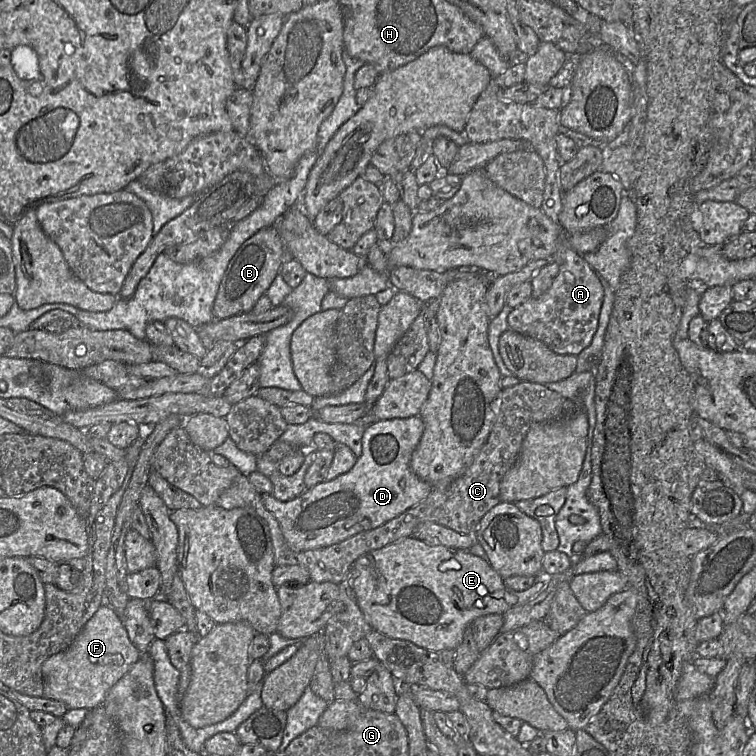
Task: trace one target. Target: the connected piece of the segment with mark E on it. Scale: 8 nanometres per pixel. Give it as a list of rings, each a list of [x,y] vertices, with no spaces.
[[[413,536],[363,554],[356,559],[350,570],[358,607],[375,631],[437,653],[457,649],[465,630],[478,617],[488,614],[504,615],[510,609],[536,597],[545,587],[546,577],[541,573],[535,577],[535,582],[529,589],[513,591],[505,586],[504,578],[485,558],[473,555],[469,550],[430,545]]]

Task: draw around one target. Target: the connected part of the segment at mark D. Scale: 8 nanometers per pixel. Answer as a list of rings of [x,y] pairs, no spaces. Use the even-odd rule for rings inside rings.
[[[420,416],[375,421],[366,426],[361,455],[350,471],[330,481],[320,482],[290,501],[279,501],[271,494],[261,495],[263,505],[277,520],[288,546],[294,551],[331,546],[355,534],[377,528],[425,500],[433,486],[417,477],[410,468],[412,453],[423,432],[424,423]]]

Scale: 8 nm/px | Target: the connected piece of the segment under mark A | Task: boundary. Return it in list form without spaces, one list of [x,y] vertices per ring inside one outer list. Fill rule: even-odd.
[[[572,248],[558,249],[554,253],[554,260],[560,264],[560,268],[551,287],[540,296],[531,296],[520,305],[512,308],[507,322],[509,329],[543,342],[557,354],[577,356],[589,346],[598,328],[604,289],[596,271],[583,258],[582,254]]]

